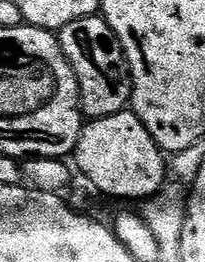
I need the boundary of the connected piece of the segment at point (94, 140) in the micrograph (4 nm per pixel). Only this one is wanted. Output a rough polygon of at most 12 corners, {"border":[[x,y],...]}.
{"border":[[128,108],[85,121],[75,169],[112,198],[166,183],[165,151]]}

